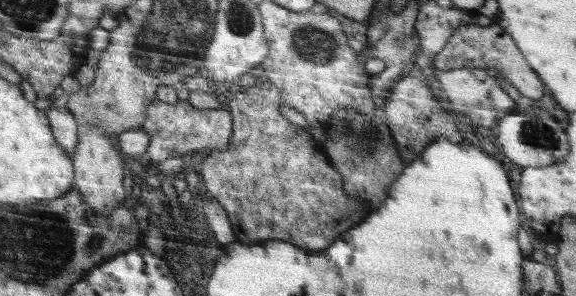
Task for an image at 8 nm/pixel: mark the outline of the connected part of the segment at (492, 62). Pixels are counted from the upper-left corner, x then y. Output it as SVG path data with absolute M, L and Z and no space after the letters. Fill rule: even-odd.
M496 21L489 26L459 25L455 27L445 48L434 57L433 64L439 70L453 70L453 68L467 66L467 68L499 72L503 79L511 82L523 96L535 101L538 101L547 92L544 81L539 80L539 76L527 66L525 58L521 56L521 51L515 46L513 37Z

